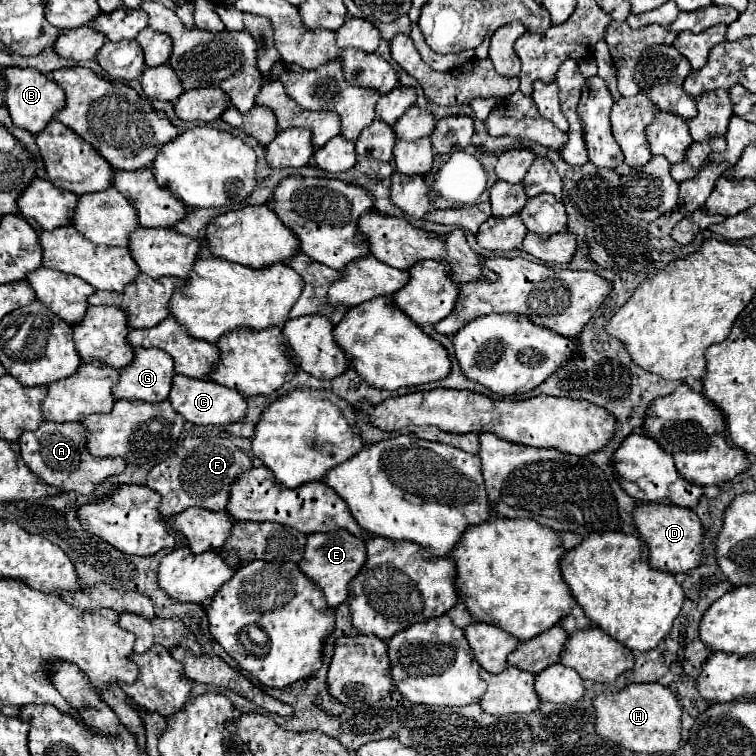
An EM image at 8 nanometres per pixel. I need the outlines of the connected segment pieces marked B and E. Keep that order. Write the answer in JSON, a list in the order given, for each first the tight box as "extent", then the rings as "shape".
[{"extent":[1,68,65,134],"shape":[[[1,68],[3,80],[5,80],[5,106],[11,114],[11,120],[15,126],[29,130],[31,134],[39,134],[47,122],[53,118],[55,112],[59,112],[65,104],[65,92],[47,76],[43,76],[37,68]]]},{"extent":[299,528,367,608],"shape":[[[343,528],[329,532],[329,534],[315,532],[315,534],[307,536],[307,546],[305,546],[303,558],[299,560],[299,570],[323,590],[325,602],[331,608],[337,608],[341,602],[345,602],[347,586],[355,578],[355,574],[361,570],[365,558],[367,558],[367,554],[365,554],[365,540],[363,538],[357,538]]]}]

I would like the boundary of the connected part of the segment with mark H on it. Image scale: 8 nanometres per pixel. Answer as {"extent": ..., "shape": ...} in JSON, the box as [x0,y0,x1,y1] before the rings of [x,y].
{"extent":[593,684,681,754],"shape":[[[629,684],[613,694],[597,694],[593,708],[597,714],[595,730],[601,738],[627,744],[623,748],[645,754],[675,752],[679,748],[681,706],[675,694],[663,684]]]}

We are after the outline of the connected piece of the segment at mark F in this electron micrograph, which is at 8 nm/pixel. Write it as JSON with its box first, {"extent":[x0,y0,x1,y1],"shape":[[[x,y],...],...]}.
{"extent":[147,436,253,516],"shape":[[[191,436],[189,444],[179,446],[173,456],[169,456],[159,466],[151,468],[151,472],[147,474],[147,486],[161,496],[159,512],[163,516],[179,514],[179,512],[183,512],[183,510],[187,510],[191,506],[205,508],[205,510],[223,510],[225,504],[227,504],[227,498],[229,498],[229,486],[231,486],[231,482],[235,482],[235,478],[239,478],[239,474],[243,474],[243,472],[247,472],[251,468],[253,468],[253,460],[247,454],[243,454],[229,438]]]}

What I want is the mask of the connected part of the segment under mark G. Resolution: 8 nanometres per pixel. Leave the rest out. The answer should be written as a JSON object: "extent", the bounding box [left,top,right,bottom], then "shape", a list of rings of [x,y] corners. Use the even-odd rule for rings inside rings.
{"extent":[113,348,175,402],"shape":[[[133,348],[135,358],[119,370],[119,382],[113,386],[115,400],[161,402],[169,396],[171,378],[175,376],[173,358],[155,348]]]}

